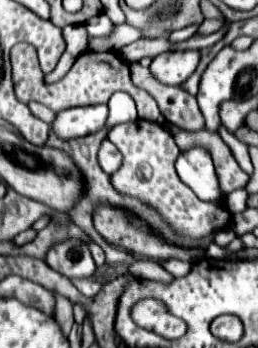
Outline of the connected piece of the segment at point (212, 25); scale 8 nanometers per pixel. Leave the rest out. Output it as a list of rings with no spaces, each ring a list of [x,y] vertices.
[[[218,17],[218,19],[204,19],[198,27],[198,33],[212,33],[212,31],[218,31],[222,25],[224,25],[224,17]]]

